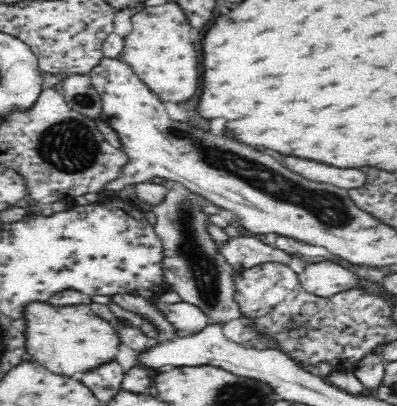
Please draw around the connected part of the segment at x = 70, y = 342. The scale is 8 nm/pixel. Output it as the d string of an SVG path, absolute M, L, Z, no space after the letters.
M29 302L23 306L25 350L45 368L68 377L110 361L120 346L117 327L97 316L90 305L55 306L47 302Z

